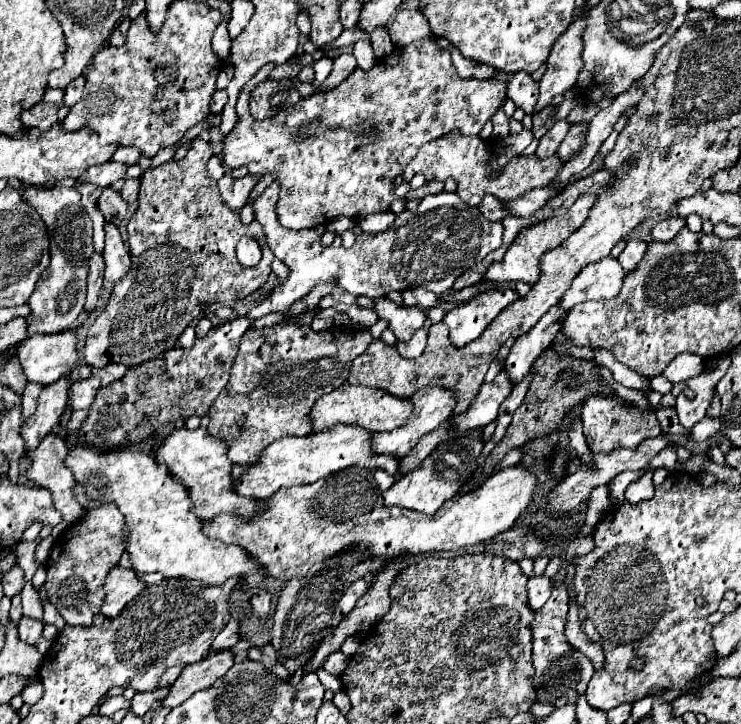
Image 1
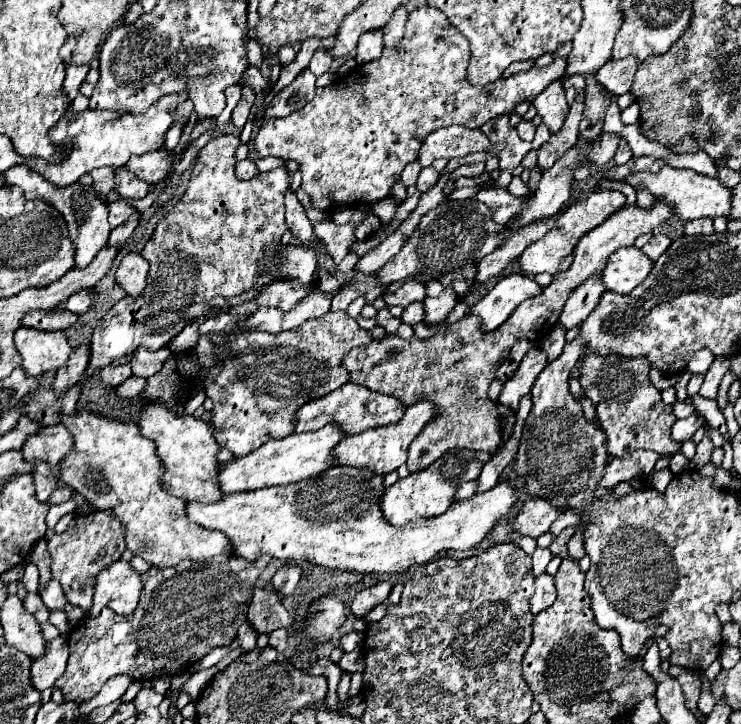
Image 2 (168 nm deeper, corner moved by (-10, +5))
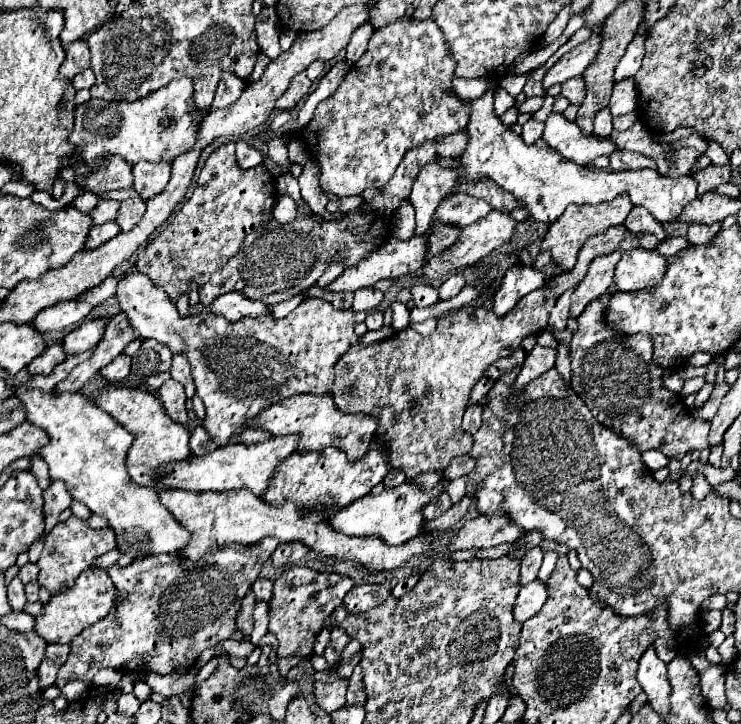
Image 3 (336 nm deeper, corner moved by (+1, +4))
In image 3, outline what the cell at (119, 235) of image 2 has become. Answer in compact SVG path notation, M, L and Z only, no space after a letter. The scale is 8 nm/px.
M129 198L121 202L121 216L117 216L117 224L121 224L121 232L129 232L145 214L143 198Z

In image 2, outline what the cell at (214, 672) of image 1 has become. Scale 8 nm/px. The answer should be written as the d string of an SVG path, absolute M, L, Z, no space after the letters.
M248 621L242 623L240 629L238 629L238 637L236 637L236 639L238 639L238 647L244 649L246 653L252 651L252 649L256 647L256 637L258 637L258 635L256 635L256 631L250 627L250 623L248 623Z

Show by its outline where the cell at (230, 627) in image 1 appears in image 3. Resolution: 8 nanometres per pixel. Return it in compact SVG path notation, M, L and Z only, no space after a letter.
M259 578L253 582L253 592L257 596L257 600L265 600L269 602L269 596L271 596L271 588L273 588L273 580L267 580L267 578Z

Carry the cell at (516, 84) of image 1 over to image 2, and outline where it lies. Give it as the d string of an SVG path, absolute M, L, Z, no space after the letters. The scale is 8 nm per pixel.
M552 81L534 101L532 105L536 107L538 115L542 117L544 125L556 133L562 123L564 123L564 117L568 113L568 105L566 105L566 99L564 99L564 87L562 87L562 81Z

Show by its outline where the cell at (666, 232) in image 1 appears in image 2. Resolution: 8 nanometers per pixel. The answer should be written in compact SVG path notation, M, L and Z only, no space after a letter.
M710 219L686 221L684 235L700 235L700 233L714 233L714 227L712 227L712 221Z

